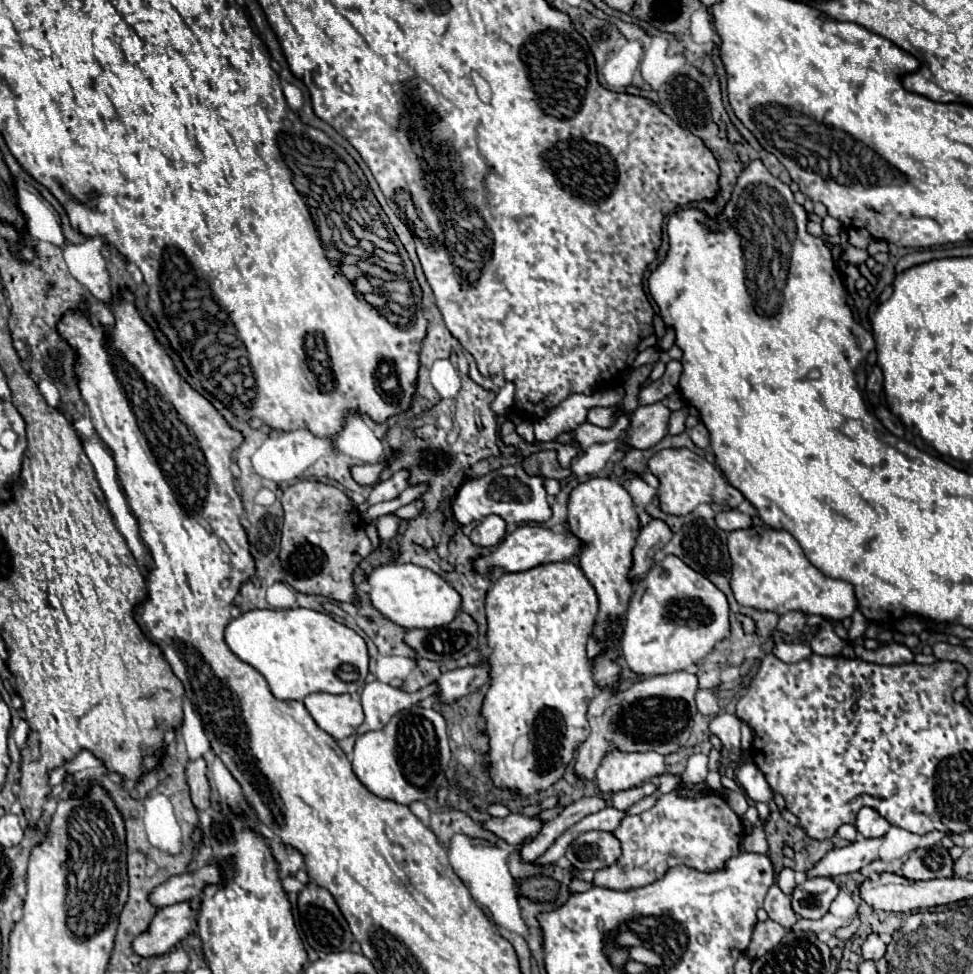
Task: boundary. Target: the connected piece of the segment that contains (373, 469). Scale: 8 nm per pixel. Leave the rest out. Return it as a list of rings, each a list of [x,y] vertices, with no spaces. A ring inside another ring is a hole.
[[[383,462],[379,464],[367,464],[367,466],[355,466],[351,470],[353,478],[359,482],[359,484],[373,484],[377,478],[379,478],[379,472],[383,470]]]

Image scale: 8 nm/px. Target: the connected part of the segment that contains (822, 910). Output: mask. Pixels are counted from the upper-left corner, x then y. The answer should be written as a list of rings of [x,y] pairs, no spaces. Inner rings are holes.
[[[807,878],[795,888],[791,904],[801,918],[823,918],[837,894],[839,888],[831,878]]]

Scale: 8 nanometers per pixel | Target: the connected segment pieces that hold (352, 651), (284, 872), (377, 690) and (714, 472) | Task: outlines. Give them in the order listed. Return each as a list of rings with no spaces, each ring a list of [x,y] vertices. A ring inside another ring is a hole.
[[[299,606],[287,610],[249,610],[227,624],[225,642],[239,660],[253,666],[267,680],[271,694],[279,700],[303,700],[313,692],[355,694],[365,684],[369,662],[365,640],[323,612]],[[341,664],[355,666],[359,674],[355,682],[337,680]]]
[[[273,838],[273,840],[269,842],[269,848],[271,848],[273,858],[275,858],[277,866],[279,866],[279,876],[281,876],[281,878],[295,876],[295,872],[303,866],[303,856],[301,856],[295,848],[283,844],[281,840]]]
[[[379,680],[367,682],[363,692],[361,692],[361,704],[363,704],[365,720],[357,728],[357,734],[381,730],[393,714],[397,714],[399,710],[411,708],[415,702],[419,702],[423,698],[427,698],[427,696],[423,696],[421,692],[407,694],[407,692],[393,688],[385,682],[379,682]]]
[[[687,448],[657,452],[649,460],[649,472],[653,472],[661,482],[657,496],[661,502],[661,510],[667,514],[685,516],[685,514],[693,512],[699,504],[713,504],[713,502],[725,504],[729,508],[737,508],[745,500],[745,496],[729,484],[729,480],[717,466],[713,466],[711,462],[707,462],[705,458],[697,456],[695,452],[691,452]]]

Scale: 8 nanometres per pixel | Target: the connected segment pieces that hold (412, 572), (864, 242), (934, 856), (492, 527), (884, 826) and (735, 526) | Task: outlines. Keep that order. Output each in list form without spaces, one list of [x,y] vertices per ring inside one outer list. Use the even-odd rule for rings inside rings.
[[[383,564],[369,576],[371,606],[401,628],[437,628],[449,624],[461,608],[461,596],[435,572],[415,564]]]
[[[855,228],[849,230],[849,244],[853,244],[855,248],[867,248],[871,240],[873,238],[867,230],[855,230]]]
[[[941,844],[917,848],[903,864],[903,876],[911,880],[933,880],[953,874],[953,858]]]
[[[497,514],[487,516],[473,532],[471,540],[479,546],[497,546],[505,536],[505,520]]]
[[[861,808],[857,812],[857,820],[855,820],[855,828],[859,830],[859,834],[863,834],[865,838],[879,838],[889,830],[889,822],[885,818],[881,818],[873,808]]]
[[[725,510],[725,512],[719,512],[715,514],[715,522],[721,530],[725,532],[733,532],[733,530],[745,530],[749,528],[753,522],[751,522],[751,516],[739,512],[739,510]]]

